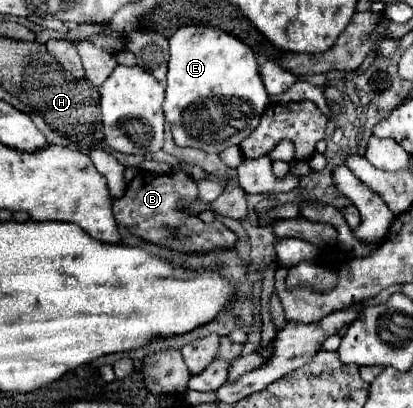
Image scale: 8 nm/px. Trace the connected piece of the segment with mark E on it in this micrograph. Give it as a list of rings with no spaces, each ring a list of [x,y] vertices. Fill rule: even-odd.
[[[200,24],[182,26],[172,34],[164,114],[166,122],[170,122],[172,126],[172,136],[178,146],[200,148],[206,152],[222,152],[228,146],[240,144],[258,126],[260,114],[264,112],[268,102],[270,98],[258,74],[258,62],[250,46],[220,28]]]

